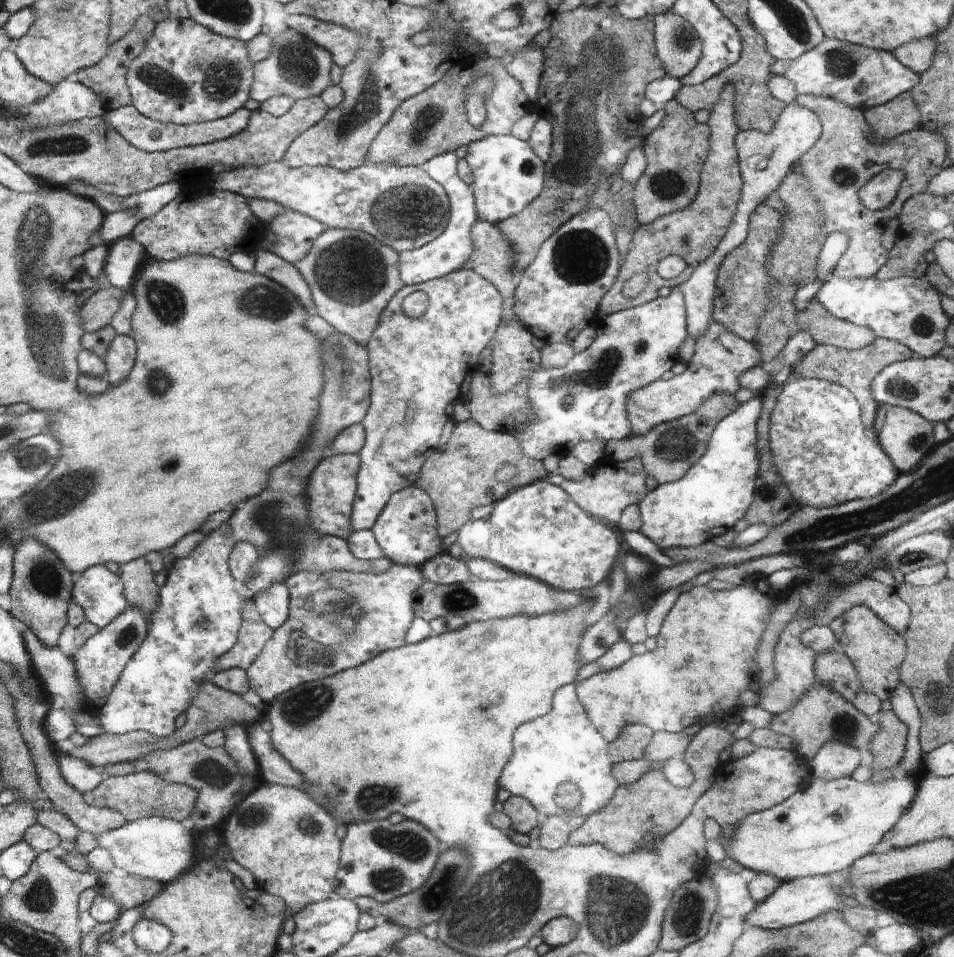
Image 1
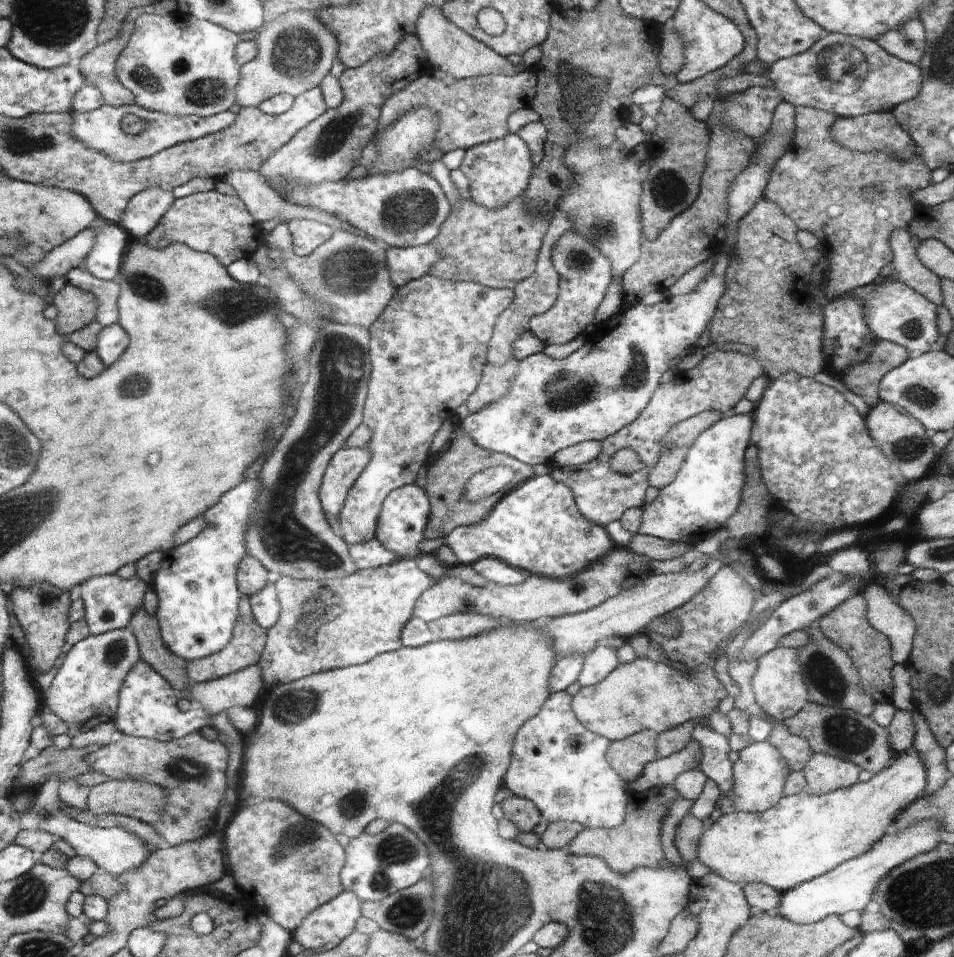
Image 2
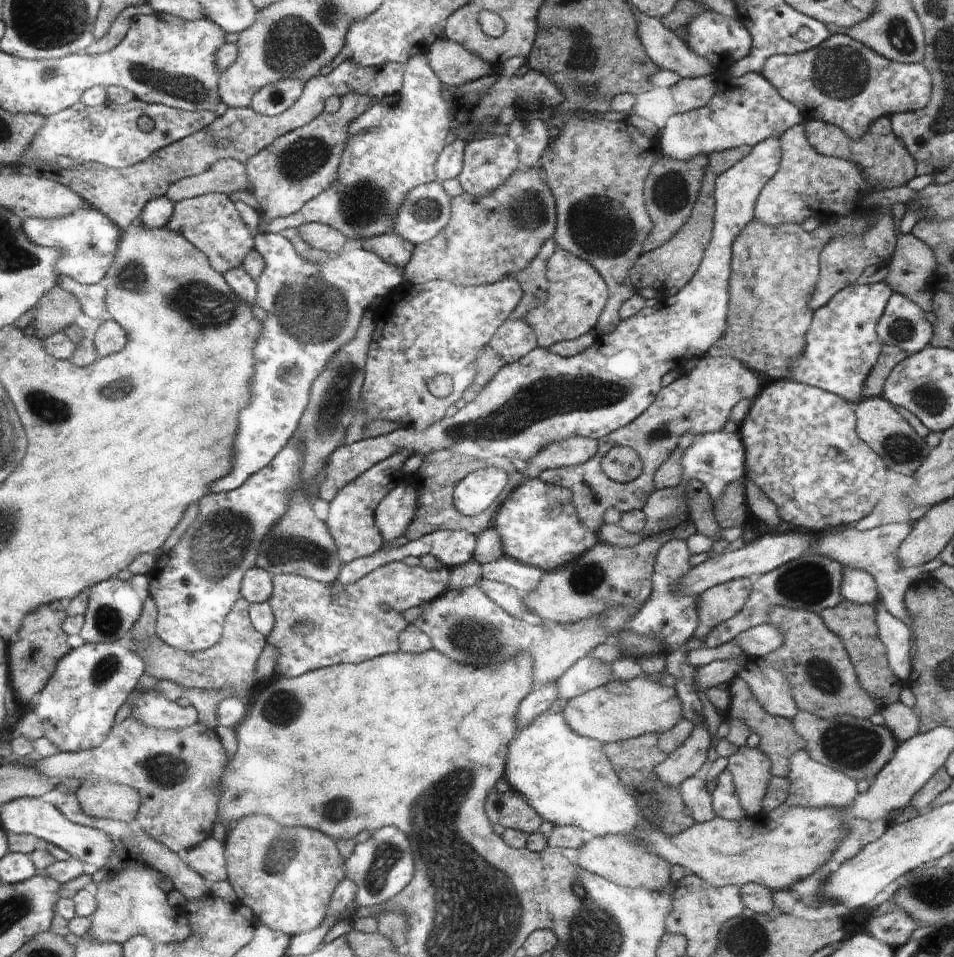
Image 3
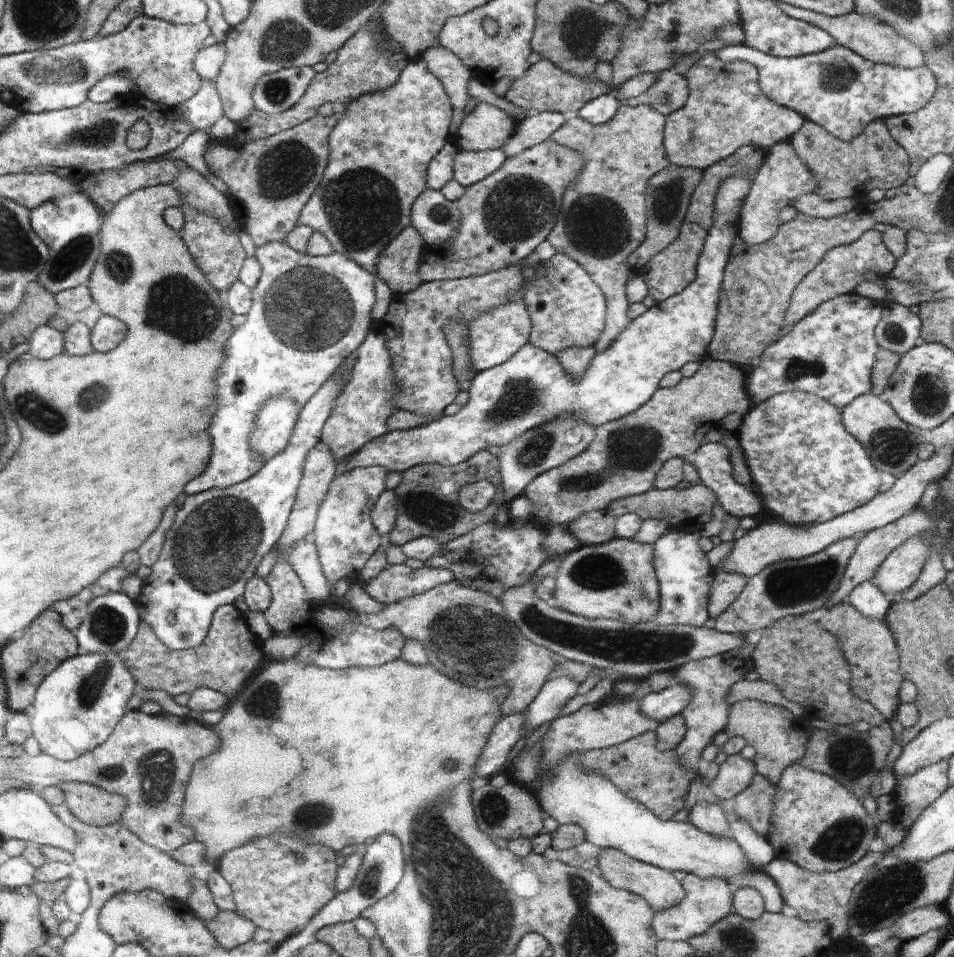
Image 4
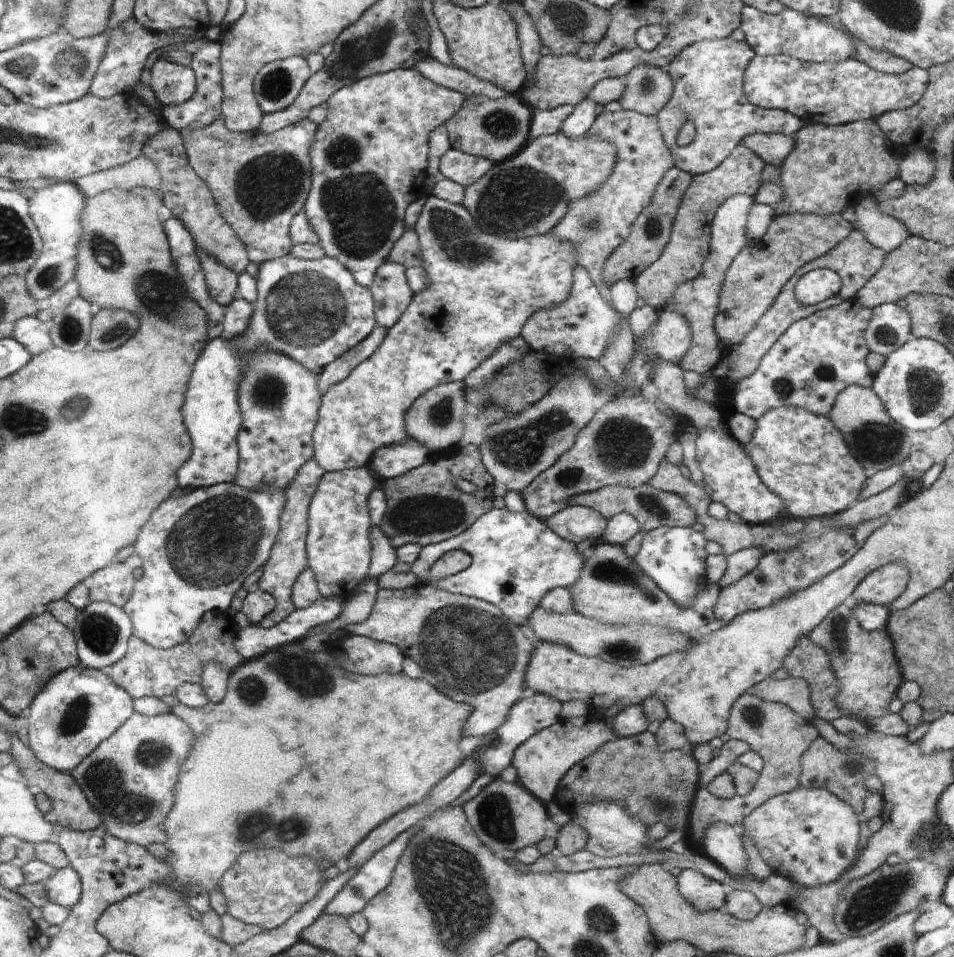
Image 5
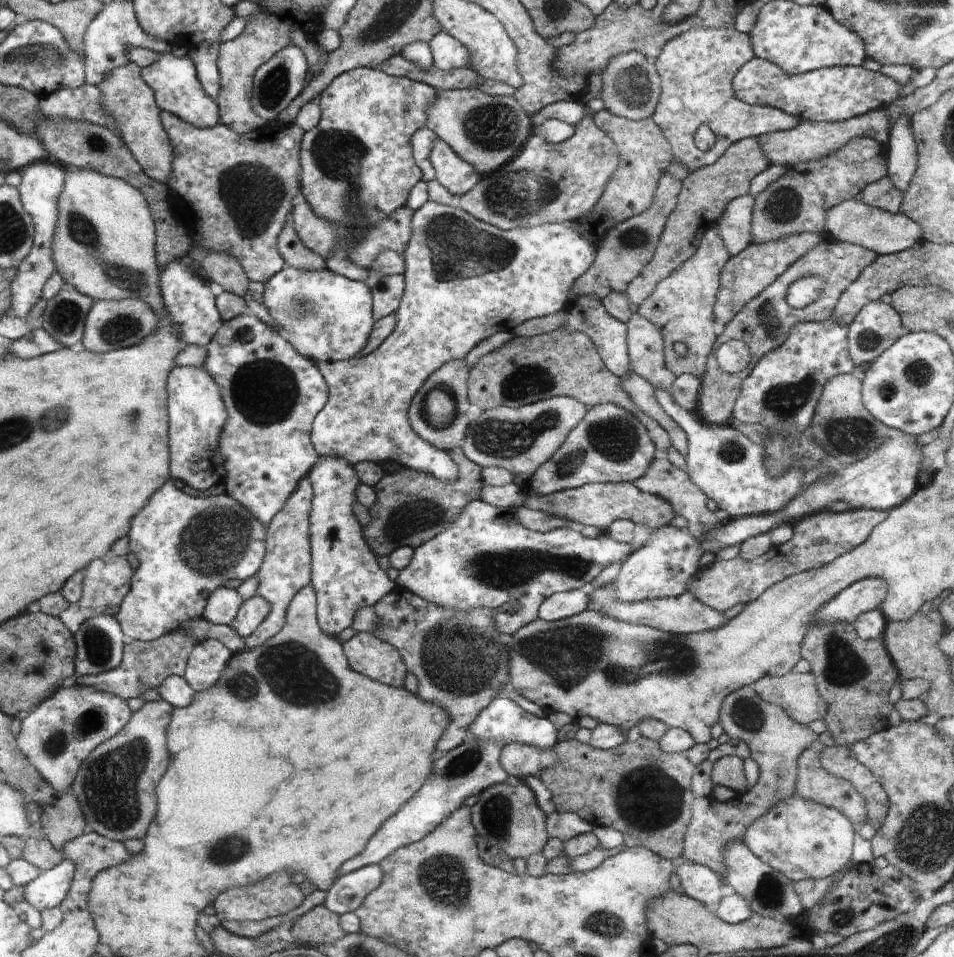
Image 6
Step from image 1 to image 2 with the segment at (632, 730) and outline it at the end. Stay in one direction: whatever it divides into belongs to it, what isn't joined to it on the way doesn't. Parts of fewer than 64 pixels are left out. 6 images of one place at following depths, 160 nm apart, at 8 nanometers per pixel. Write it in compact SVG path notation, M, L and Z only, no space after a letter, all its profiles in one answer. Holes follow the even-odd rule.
M641 730L622 740L611 741L608 762L625 782L642 775L646 766L660 757L658 736L655 730Z

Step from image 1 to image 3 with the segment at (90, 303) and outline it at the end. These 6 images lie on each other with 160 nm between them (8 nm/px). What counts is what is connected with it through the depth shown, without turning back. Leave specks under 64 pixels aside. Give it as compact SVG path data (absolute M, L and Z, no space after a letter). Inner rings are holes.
M56 286L56 290L46 294L36 307L38 311L31 329L45 339L72 324L76 314L80 314L81 304L73 294Z

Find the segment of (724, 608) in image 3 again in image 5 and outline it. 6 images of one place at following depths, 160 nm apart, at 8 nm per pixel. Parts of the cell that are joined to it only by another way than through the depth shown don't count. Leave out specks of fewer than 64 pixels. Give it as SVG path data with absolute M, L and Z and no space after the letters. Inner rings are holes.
M758 547L745 548L731 555L726 555L727 569L718 582L719 588L724 589L727 586L734 585L736 581L740 581L746 577L748 573L752 573L759 566L762 558L761 549Z

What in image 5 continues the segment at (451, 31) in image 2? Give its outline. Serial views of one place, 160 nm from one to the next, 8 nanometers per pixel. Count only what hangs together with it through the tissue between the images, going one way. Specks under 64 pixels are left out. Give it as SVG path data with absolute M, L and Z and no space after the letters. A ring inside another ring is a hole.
M430 54L426 59L417 62L412 69L416 69L432 82L460 91L468 97L482 95L491 99L499 99L507 95L502 87L480 80L454 65L445 66Z

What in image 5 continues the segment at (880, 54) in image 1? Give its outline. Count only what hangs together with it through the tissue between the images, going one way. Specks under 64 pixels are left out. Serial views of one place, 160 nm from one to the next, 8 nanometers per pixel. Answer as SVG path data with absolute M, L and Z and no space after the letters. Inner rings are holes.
M755 55L746 70L744 90L749 101L765 109L782 109L807 123L852 123L878 118L888 111L902 111L918 104L927 90L929 72L920 67L910 67L900 74L888 74L874 70L854 57L838 62L809 63L788 55L763 57Z

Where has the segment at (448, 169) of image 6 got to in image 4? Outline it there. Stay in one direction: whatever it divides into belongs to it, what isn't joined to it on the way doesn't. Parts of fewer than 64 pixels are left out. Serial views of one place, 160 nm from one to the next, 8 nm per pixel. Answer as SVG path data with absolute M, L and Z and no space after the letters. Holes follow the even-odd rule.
M501 149L480 152L459 151L454 156L452 178L463 187L475 185L490 174L496 173L507 161L507 154Z

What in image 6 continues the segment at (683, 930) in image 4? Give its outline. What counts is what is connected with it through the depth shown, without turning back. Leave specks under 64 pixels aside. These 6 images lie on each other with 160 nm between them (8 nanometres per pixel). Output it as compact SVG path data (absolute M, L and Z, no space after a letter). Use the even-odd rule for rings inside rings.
M682 863L674 870L680 878L683 892L704 904L718 904L727 892L722 878L711 867Z

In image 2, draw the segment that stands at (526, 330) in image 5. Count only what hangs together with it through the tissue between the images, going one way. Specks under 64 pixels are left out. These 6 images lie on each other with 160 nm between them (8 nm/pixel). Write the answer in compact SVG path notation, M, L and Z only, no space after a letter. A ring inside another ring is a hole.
M567 230L550 249L550 262L558 275L556 302L546 312L533 316L529 331L546 345L563 345L574 341L586 326L595 323L596 309L613 279L611 260L582 233Z

